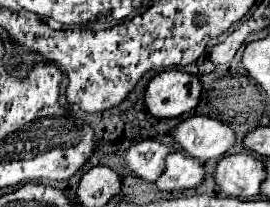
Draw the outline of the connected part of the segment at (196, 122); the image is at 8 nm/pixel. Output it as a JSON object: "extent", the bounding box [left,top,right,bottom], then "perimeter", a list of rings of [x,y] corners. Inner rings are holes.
{"extent":[171,116,237,162],"perimeter":[[[191,116],[171,132],[177,148],[201,162],[223,158],[237,142],[235,132],[209,116]]]}

